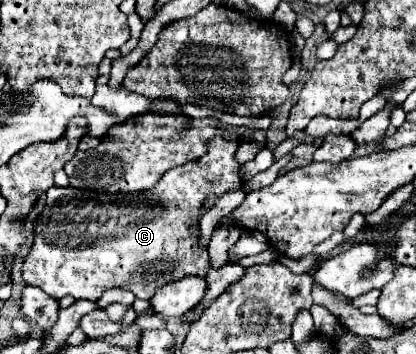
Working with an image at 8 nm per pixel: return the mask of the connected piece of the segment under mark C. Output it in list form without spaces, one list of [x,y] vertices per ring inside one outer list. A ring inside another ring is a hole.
[[[216,137],[216,141],[212,141],[212,149],[208,149],[208,155],[204,155],[204,161],[170,169],[156,187],[146,189],[144,193],[106,197],[98,193],[88,195],[74,187],[50,187],[46,191],[46,207],[40,213],[40,219],[34,223],[34,247],[30,247],[30,253],[22,261],[22,279],[40,287],[54,299],[72,295],[74,299],[96,301],[106,289],[112,287],[124,287],[138,299],[150,299],[152,293],[168,281],[176,281],[186,275],[204,277],[210,271],[208,251],[198,247],[198,239],[190,237],[186,227],[194,221],[208,195],[220,197],[224,191],[240,185],[240,165],[234,159],[236,147],[238,141]],[[208,181],[218,181],[218,185],[210,187]]]

